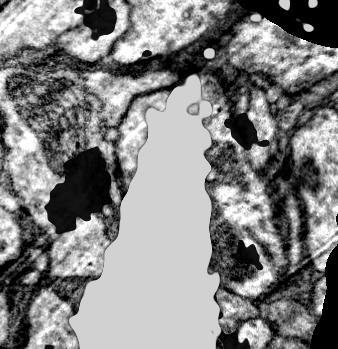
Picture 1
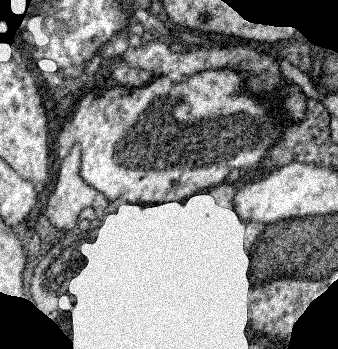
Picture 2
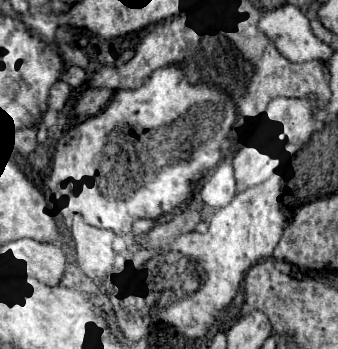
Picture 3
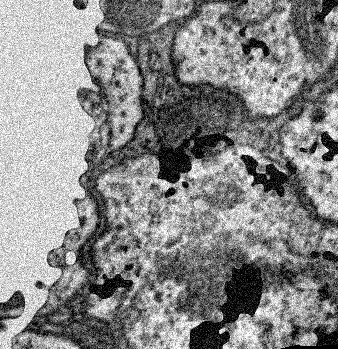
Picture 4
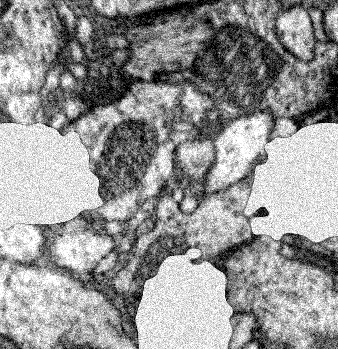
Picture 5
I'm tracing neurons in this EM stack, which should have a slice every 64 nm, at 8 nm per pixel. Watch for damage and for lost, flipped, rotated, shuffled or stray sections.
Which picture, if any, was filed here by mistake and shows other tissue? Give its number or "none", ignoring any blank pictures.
4

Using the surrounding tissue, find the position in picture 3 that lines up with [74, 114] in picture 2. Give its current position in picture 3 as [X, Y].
[58, 166]

